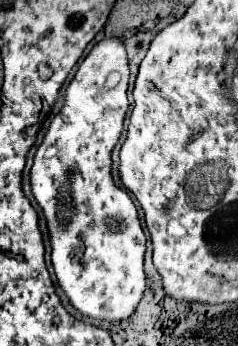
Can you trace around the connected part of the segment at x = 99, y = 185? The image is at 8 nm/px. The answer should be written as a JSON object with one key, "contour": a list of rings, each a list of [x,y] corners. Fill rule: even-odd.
{"contour":[[[110,38],[96,44],[90,54],[84,58],[80,68],[74,74],[74,80],[66,88],[62,110],[52,118],[50,128],[40,144],[34,166],[30,172],[32,192],[42,206],[50,236],[52,236],[52,266],[58,278],[60,288],[70,298],[72,306],[88,318],[94,320],[126,320],[138,306],[142,292],[146,288],[146,276],[142,270],[144,264],[144,250],[146,250],[146,236],[140,226],[138,210],[130,198],[130,194],[118,188],[112,180],[112,150],[122,134],[124,118],[128,110],[128,58],[122,40]],[[70,186],[70,198],[74,216],[68,222],[54,218],[56,202],[60,200],[60,188]]]}

